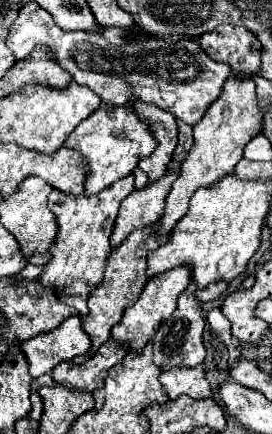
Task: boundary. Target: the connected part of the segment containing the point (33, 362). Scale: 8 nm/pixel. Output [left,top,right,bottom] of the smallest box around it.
[22,314,90,378]

